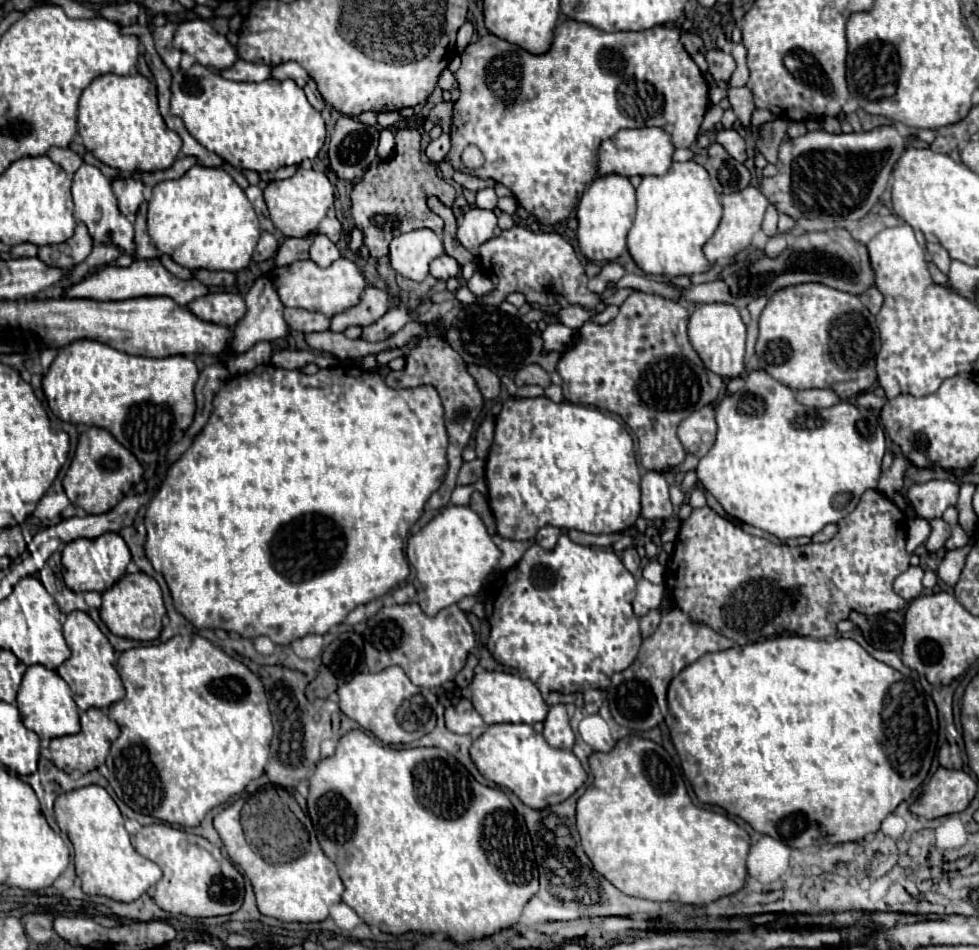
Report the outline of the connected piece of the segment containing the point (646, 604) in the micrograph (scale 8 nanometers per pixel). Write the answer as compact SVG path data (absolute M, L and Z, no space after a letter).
M640 579L638 587L636 587L636 599L632 601L634 613L638 617L644 617L650 609L660 607L662 599L664 599L664 587L656 585L656 583L650 583L646 579Z

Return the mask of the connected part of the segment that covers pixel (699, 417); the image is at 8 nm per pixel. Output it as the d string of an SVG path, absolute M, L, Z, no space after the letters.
M702 407L702 411L694 411L678 425L678 439L686 453L696 457L706 455L716 439L716 421L712 407Z

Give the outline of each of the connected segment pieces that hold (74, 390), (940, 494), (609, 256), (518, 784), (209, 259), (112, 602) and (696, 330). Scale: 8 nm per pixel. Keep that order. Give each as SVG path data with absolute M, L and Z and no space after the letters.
M80 339L58 351L56 359L52 361L48 373L42 379L42 387L48 399L48 407L56 417L70 423L106 427L130 453L136 455L140 463L156 465L166 459L168 449L184 437L184 431L194 421L196 379L198 379L198 369L194 361L188 357L182 357L182 355L164 357L164 359L136 357L136 355L116 351L98 341Z
M932 479L922 485L912 485L908 491L908 499L918 513L918 517L924 519L936 519L942 517L942 513L956 505L960 493L960 485L954 481L940 481Z
M610 173L600 175L592 181L592 185L584 191L578 205L578 245L582 255L588 261L614 261L626 249L626 235L632 227L632 219L636 213L636 189L632 187L628 177Z
M526 723L488 725L486 731L472 743L470 757L488 781L510 789L532 809L542 809L568 799L586 781L586 771L572 751L552 749L544 737Z
M194 165L180 179L170 179L154 185L148 201L148 235L152 237L160 253L170 255L176 263L188 269L212 269L212 271L240 271L254 253L260 237L260 223L254 207L246 199L236 181L222 169Z
M138 571L134 575L126 573L118 583L114 583L110 589L102 593L102 605L100 605L100 617L106 623L106 627L126 639L134 641L154 641L158 639L162 631L162 617L164 617L164 601L162 591L156 579L150 575Z
M726 303L696 305L694 313L690 315L690 323L688 323L688 339L694 347L694 351L700 355L700 359L712 373L716 373L724 379L732 379L744 371L746 325L740 319L740 313L736 307L730 307Z

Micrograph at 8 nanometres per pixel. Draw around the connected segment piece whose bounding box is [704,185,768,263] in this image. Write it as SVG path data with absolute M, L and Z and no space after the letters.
M752 185L744 187L742 191L730 193L730 195L722 195L720 201L722 201L722 207L724 207L724 217L718 225L718 231L710 237L710 241L704 247L704 255L710 263L716 263L718 259L730 259L730 257L738 255L738 251L748 249L754 233L760 231L764 211L768 207L768 199L764 197L764 193L758 187L752 187Z

